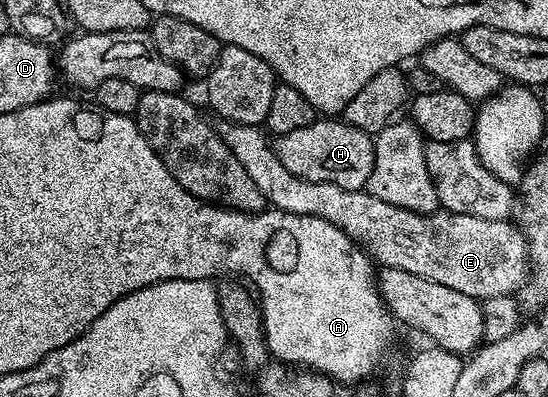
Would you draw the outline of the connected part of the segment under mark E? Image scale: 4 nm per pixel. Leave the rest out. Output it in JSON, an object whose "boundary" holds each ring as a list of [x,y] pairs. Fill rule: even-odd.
{"boundary":[[[222,121],[217,130],[273,208],[328,219],[357,241],[379,266],[412,271],[412,275],[420,275],[420,279],[444,283],[444,287],[452,287],[452,291],[464,291],[464,295],[479,299],[514,295],[527,283],[532,261],[528,256],[526,238],[519,226],[510,225],[509,220],[480,219],[480,215],[445,211],[427,215],[390,205],[361,189],[308,181],[305,177],[292,175],[292,171],[280,163],[271,142],[266,142],[267,134],[259,126]]]}

